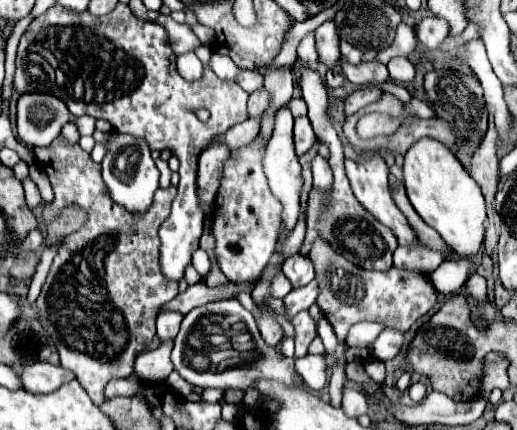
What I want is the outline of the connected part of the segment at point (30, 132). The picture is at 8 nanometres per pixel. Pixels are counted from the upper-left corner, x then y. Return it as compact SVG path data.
M23 94L17 102L17 132L27 146L49 146L67 124L67 106L47 94Z

